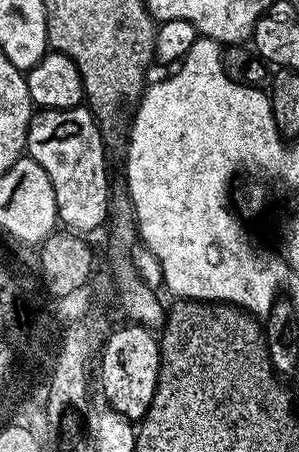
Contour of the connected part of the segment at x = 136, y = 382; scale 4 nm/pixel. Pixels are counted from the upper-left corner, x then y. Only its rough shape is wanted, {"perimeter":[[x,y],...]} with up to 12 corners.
{"perimeter":[[131,322],[98,353],[111,411],[140,422],[154,402],[160,342]]}

